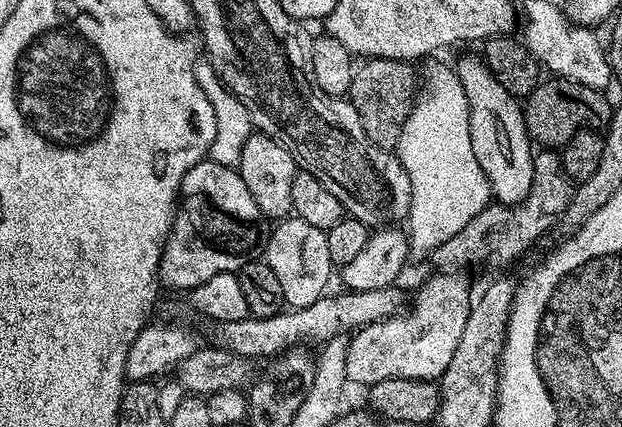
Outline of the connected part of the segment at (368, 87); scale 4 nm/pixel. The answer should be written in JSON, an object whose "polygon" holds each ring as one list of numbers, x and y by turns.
{"polygon":[[370,59,368,62,356,69,353,73,353,81,347,93,349,103,355,106,355,110,361,119,361,128,365,137,375,145,376,148,386,150,396,149,399,142,399,134,403,134,403,126,409,117,409,109,419,91,419,76,413,73,414,65,403,60]]}

